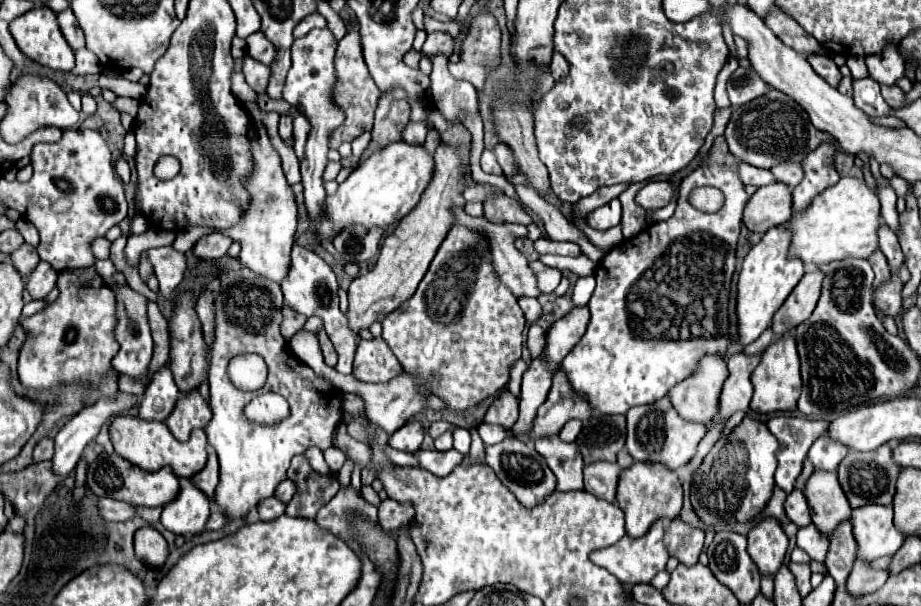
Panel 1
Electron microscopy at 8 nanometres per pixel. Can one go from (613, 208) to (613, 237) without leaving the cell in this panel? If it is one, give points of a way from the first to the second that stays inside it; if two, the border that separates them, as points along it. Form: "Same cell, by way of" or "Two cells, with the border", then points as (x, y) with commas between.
Two cells, with the border (586, 220), (586, 223), (592, 229), (595, 229), (599, 232), (606, 232), (608, 229), (621, 225)

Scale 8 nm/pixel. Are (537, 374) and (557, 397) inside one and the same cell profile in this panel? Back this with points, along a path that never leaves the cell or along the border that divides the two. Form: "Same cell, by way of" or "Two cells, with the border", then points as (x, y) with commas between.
Two cells, with the border (512, 435), (527, 433), (527, 430), (531, 429), (533, 420), (536, 418), (538, 409), (547, 399), (548, 393), (552, 386), (552, 379), (560, 369)

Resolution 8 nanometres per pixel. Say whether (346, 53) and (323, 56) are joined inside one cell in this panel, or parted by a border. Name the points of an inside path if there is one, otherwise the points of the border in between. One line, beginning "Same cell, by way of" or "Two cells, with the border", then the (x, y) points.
Two cells, with the border (331, 136), (345, 121), (344, 110), (333, 98), (333, 92), (337, 85), (337, 73), (334, 63), (337, 42)

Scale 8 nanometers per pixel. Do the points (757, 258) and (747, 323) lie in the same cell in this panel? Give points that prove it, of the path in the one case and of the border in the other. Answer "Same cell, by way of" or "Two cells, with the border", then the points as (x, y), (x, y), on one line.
Same cell, by way of (760, 299)

